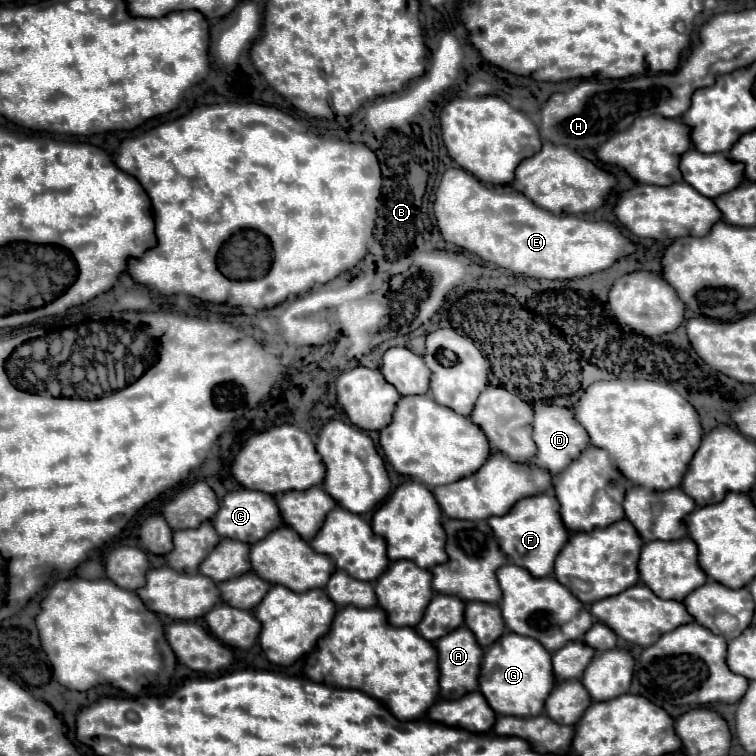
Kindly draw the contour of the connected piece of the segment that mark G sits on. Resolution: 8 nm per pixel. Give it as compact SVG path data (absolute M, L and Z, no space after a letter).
M502 634L484 652L478 690L484 694L488 706L502 716L538 716L544 712L544 700L554 688L550 652L532 638L520 634Z

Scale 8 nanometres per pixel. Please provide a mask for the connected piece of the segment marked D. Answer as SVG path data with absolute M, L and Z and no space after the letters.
M536 406L534 408L534 422L532 422L532 438L538 448L534 456L534 464L542 470L548 470L552 476L562 472L572 460L580 456L580 452L588 446L586 430L574 420L570 408L560 406Z

